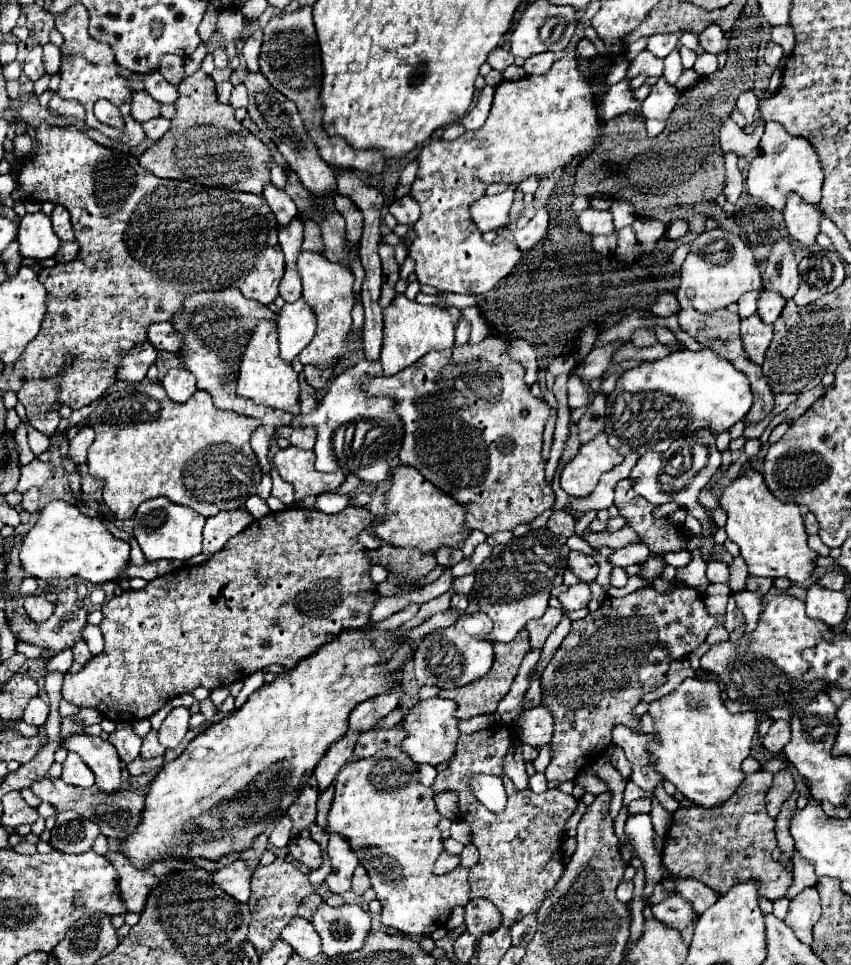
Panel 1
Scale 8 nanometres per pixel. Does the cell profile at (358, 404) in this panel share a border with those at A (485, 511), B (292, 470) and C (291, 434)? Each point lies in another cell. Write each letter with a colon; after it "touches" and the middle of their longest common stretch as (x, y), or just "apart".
A: touches (393, 408)
B: touches (325, 471)
C: touches (315, 433)

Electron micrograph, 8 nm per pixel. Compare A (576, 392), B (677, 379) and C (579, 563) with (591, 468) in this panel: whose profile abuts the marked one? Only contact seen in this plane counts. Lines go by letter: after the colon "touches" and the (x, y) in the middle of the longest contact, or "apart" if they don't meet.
A: apart
B: touches (611, 445)
C: apart

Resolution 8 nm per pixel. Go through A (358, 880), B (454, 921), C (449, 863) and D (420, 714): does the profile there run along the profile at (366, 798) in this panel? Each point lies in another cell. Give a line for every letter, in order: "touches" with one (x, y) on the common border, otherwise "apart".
A: touches (366, 873)
B: touches (450, 913)
C: touches (443, 873)
D: touches (408, 755)

